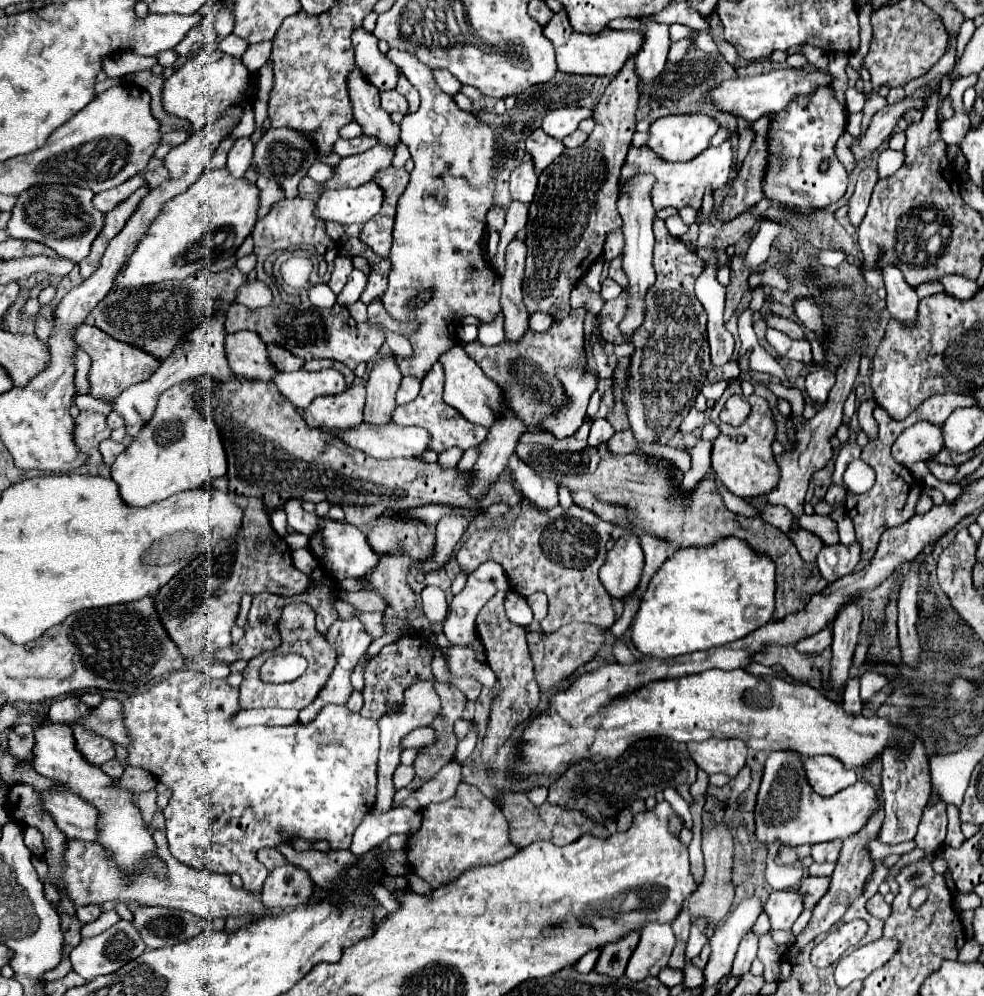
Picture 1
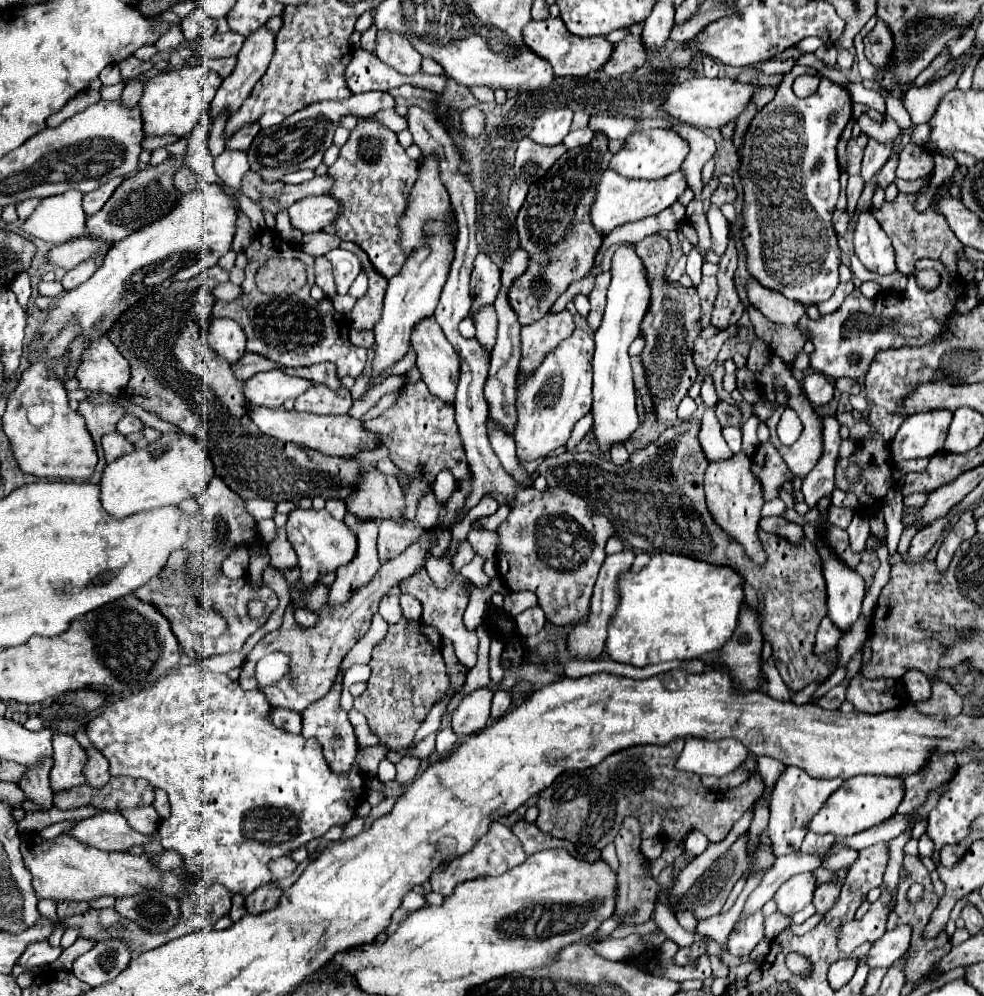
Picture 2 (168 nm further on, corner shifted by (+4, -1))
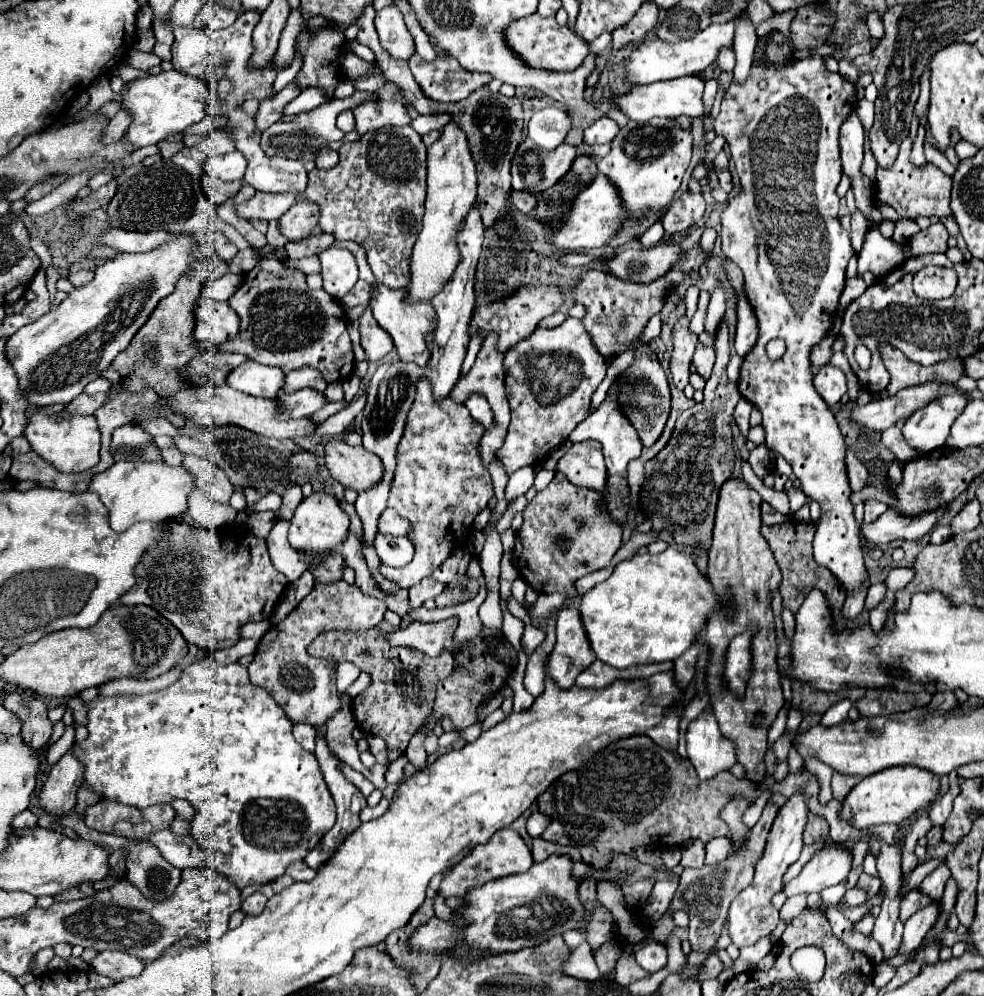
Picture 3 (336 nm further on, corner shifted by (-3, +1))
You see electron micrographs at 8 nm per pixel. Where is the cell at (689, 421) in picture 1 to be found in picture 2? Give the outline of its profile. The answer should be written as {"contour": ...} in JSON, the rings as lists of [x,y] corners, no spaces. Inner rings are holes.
{"contour":[[[684,396],[682,402],[680,402],[680,406],[678,406],[678,418],[680,418],[680,420],[688,420],[688,418],[694,416],[694,412],[696,412],[694,400],[692,400],[690,396]]]}

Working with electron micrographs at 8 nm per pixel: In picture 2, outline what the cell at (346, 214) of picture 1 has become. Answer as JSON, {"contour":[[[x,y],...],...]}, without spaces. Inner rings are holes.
{"contour":[[[310,196],[294,202],[288,208],[292,228],[300,230],[302,234],[320,232],[332,224],[338,214],[338,202],[332,196]]]}

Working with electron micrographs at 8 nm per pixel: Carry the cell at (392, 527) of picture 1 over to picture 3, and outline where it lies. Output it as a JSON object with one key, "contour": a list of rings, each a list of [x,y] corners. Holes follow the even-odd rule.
{"contour":[[[333,440],[325,446],[325,462],[333,478],[345,488],[353,488],[357,494],[377,486],[385,476],[381,458],[367,452],[363,446],[353,448]]]}

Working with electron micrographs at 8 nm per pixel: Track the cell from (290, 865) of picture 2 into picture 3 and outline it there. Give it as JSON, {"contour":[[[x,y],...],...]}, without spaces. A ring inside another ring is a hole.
{"contour":[[[299,860],[299,862],[289,864],[289,866],[287,866],[287,870],[285,870],[285,874],[287,874],[287,876],[291,876],[293,880],[311,880],[311,878],[315,876],[315,870],[313,870],[313,868],[309,868],[303,860]]]}

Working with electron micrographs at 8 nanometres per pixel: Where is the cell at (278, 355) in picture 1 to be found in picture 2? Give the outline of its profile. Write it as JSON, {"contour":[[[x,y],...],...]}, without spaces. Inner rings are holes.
{"contour":[[[246,352],[238,362],[232,364],[234,376],[240,380],[246,380],[258,372],[266,372],[266,370],[274,370],[274,368],[278,368],[276,362],[262,358],[260,354],[252,354],[252,352]]]}

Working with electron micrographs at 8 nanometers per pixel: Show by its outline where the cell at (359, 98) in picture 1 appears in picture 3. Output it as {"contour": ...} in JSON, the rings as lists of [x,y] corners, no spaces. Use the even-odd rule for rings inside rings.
{"contour":[[[385,126],[373,132],[363,134],[357,142],[345,142],[339,148],[339,164],[331,170],[311,170],[309,184],[305,188],[305,198],[313,200],[321,206],[319,228],[325,234],[333,234],[335,240],[355,240],[365,252],[369,266],[375,274],[375,280],[385,284],[387,288],[403,288],[409,278],[409,252],[413,248],[413,240],[417,240],[417,232],[421,230],[423,204],[427,196],[427,152],[421,142],[421,136],[411,128],[395,128]]]}

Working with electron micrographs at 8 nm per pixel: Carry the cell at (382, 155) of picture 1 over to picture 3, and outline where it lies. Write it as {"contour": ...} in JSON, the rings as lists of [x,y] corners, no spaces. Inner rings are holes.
{"contour":[[[255,192],[251,200],[245,204],[235,204],[235,208],[239,216],[249,220],[277,220],[293,206],[293,202],[297,202],[297,196],[297,192]]]}

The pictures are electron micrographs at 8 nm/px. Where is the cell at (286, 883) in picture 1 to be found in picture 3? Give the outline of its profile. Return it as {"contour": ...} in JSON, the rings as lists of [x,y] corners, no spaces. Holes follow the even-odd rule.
{"contour":[[[255,892],[255,894],[251,894],[249,898],[243,900],[241,908],[245,910],[245,914],[261,914],[265,904],[267,904],[267,896],[261,894],[261,892]]]}

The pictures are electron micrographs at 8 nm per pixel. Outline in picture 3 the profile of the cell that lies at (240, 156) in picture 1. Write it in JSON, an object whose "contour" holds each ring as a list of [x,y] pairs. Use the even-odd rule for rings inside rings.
{"contour":[[[237,150],[229,152],[229,154],[223,154],[223,156],[209,158],[203,164],[203,170],[209,176],[215,176],[219,180],[239,180],[239,178],[243,178],[245,168],[247,168],[247,160]]]}

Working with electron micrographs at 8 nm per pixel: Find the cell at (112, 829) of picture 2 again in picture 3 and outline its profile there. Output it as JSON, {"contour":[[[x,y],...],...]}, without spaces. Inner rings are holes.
{"contour":[[[163,828],[163,830],[153,832],[143,842],[159,848],[161,856],[169,864],[173,864],[181,870],[183,868],[201,868],[203,866],[205,852],[201,852],[201,848],[197,848],[197,844],[193,842],[191,836],[177,836],[169,828]]]}

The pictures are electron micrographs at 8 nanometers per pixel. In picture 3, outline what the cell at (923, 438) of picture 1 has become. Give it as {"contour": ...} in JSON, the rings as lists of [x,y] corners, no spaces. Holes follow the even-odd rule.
{"contour":[[[943,396],[941,400],[933,400],[933,404],[925,406],[925,410],[917,410],[905,422],[903,438],[911,448],[915,448],[921,454],[945,446],[951,424],[963,412],[965,406],[965,396]]]}

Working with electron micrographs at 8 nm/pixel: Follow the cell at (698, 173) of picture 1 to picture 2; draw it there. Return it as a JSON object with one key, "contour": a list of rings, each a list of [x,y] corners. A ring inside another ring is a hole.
{"contour":[[[612,170],[602,174],[602,180],[598,184],[598,194],[594,196],[594,206],[590,206],[590,220],[594,220],[594,230],[598,228],[598,234],[608,236],[614,228],[642,220],[646,216],[656,216],[662,210],[666,210],[678,196],[686,190],[686,178],[678,170],[662,180],[628,180],[620,174],[614,174]]]}

